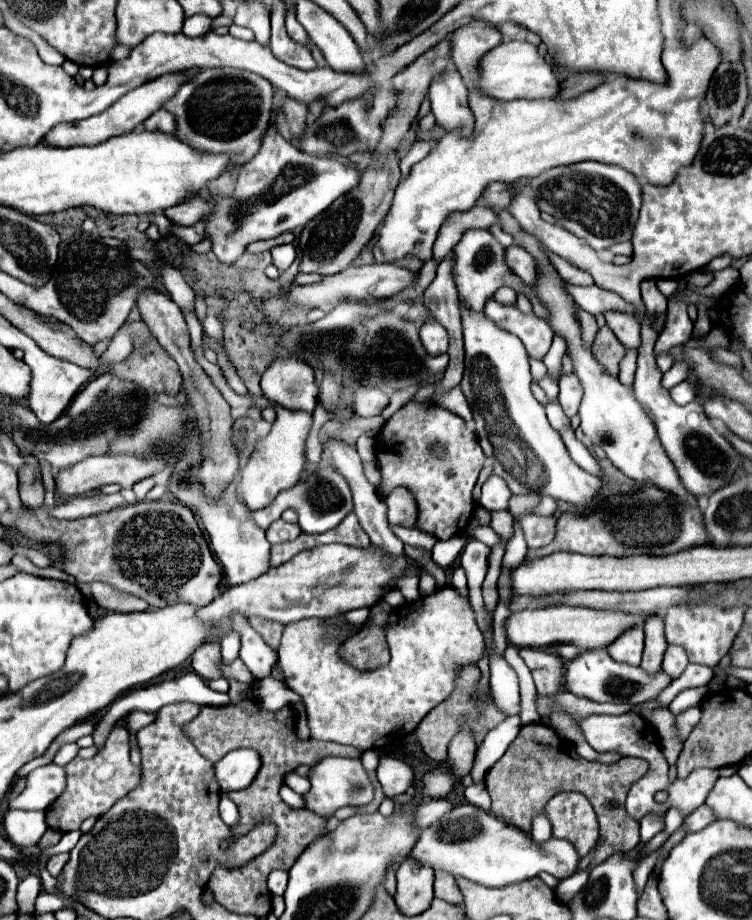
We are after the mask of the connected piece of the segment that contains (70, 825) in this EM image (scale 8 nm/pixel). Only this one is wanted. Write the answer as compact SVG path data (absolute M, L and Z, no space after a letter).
M119 724L119 734L109 734L105 748L91 759L76 756L65 766L66 787L61 796L47 808L45 822L59 832L79 830L81 822L89 816L103 816L119 798L139 786L141 770L129 762L129 732Z

